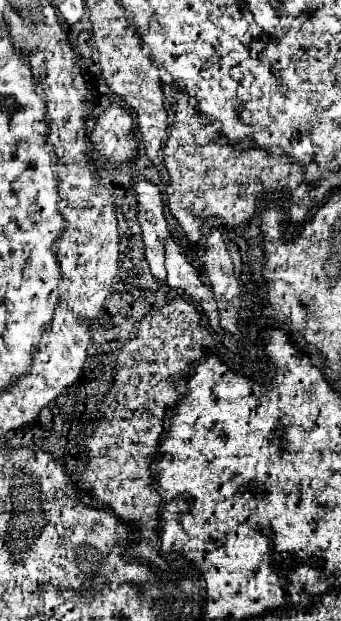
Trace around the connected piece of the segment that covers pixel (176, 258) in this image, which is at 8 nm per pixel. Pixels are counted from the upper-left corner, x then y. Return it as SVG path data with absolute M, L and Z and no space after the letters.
M167 238L165 250L167 250L167 262L165 262L165 266L167 266L167 284L173 290L179 290L179 292L191 296L193 300L197 300L206 316L215 316L217 314L217 304L215 304L211 288L205 286L199 280L195 268L189 266L189 262L181 254L181 250L173 242L173 238Z

